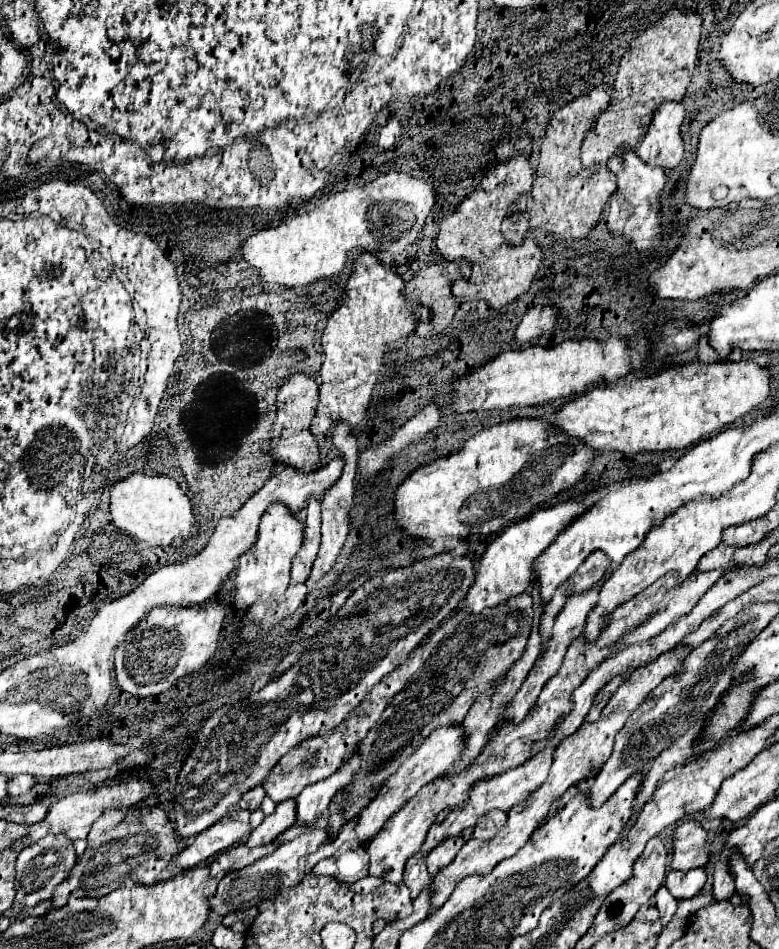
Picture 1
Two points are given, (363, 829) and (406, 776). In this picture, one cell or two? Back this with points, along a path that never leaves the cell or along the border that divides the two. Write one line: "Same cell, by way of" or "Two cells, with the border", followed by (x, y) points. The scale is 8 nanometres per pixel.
Same cell, by way of (388, 808)

